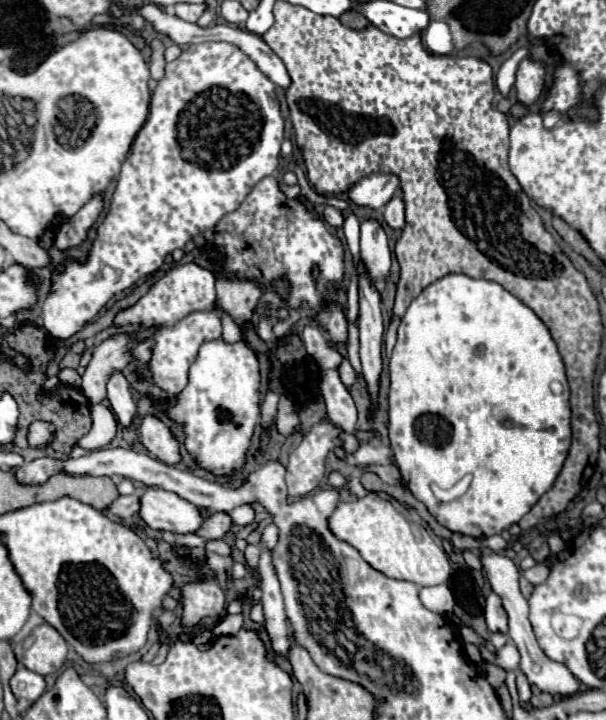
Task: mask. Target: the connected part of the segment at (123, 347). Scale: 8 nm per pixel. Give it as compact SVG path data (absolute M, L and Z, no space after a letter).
M140 330L134 336L116 334L92 350L92 360L82 376L82 392L92 404L102 404L106 398L106 384L114 372L120 372L132 360L132 346L136 340L150 336L152 330Z

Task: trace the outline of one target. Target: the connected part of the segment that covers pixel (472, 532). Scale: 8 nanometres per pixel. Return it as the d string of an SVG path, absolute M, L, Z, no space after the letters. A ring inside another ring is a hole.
M446 274L444 278L426 286L420 292L420 296L416 296L412 300L412 304L408 306L408 310L400 322L398 342L392 350L388 370L390 370L390 398L388 398L390 426L388 426L388 432L390 432L390 444L392 444L396 464L400 468L406 488L422 504L426 504L430 514L444 528L448 528L450 532L460 532L460 534L484 540L484 538L500 534L502 530L516 524L524 514L530 512L530 508L538 502L538 498L552 488L552 484L568 456L568 448L570 448L570 402L568 402L570 390L568 390L568 380L564 374L564 362L560 360L558 348L556 348L548 328L544 328L542 320L528 306L524 306L520 300L516 300L516 296L512 296L510 292L500 288L500 284L490 282L490 280L474 280L466 274ZM506 420L516 424L516 428L506 428L504 426ZM466 474L472 474L472 484L466 494L462 494L460 498L456 498L452 502L440 502L434 496L434 492L430 488L432 484L450 488L450 484L458 482Z

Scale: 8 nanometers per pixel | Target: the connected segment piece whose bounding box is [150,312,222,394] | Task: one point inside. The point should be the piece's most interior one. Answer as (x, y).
(176, 347)

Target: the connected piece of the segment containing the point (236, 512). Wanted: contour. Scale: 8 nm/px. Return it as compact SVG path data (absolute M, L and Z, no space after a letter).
M244 504L244 506L238 506L238 508L234 508L234 510L230 512L230 516L232 516L232 520L234 520L236 524L240 524L240 526L246 526L246 524L250 524L250 522L254 520L254 510L252 510L252 506Z

